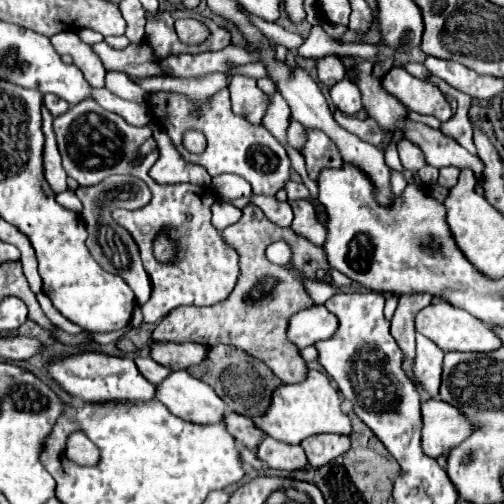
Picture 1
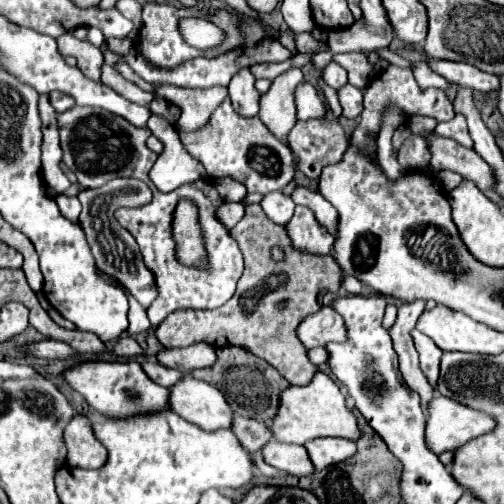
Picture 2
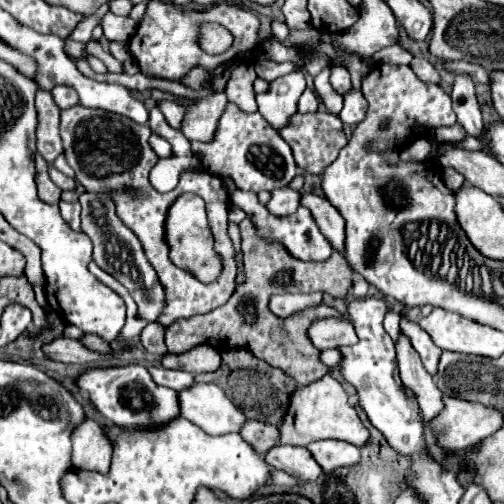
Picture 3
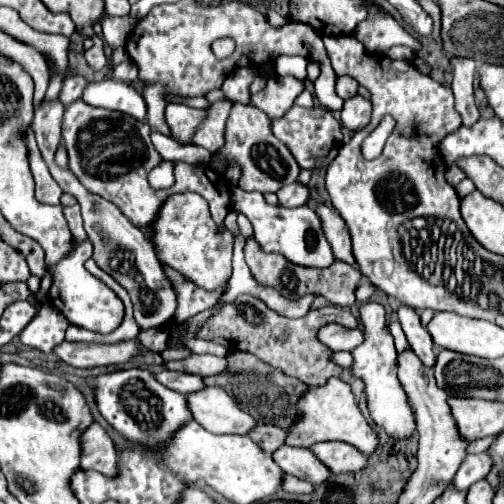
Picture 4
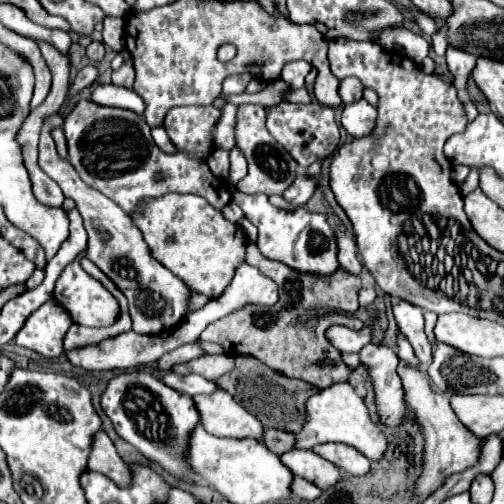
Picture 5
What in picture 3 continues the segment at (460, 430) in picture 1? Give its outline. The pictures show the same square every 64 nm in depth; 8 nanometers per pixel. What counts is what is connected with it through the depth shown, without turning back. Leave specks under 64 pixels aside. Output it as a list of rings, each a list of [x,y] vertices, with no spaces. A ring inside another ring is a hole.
[[[442,396],[442,402],[444,402],[444,408],[436,418],[430,420],[430,428],[432,432],[436,432],[436,444],[444,450],[450,448],[452,452],[460,452],[464,448],[470,448],[476,442],[494,434],[502,426],[502,416],[494,408],[486,408],[482,404],[472,404],[466,400],[456,400],[450,396]]]

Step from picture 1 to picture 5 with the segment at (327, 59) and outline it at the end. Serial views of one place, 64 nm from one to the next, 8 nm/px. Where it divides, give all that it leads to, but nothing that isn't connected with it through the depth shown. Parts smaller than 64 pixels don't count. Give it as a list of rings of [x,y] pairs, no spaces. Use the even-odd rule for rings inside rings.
[[[356,78],[340,80],[340,90],[338,92],[340,92],[340,98],[342,98],[344,104],[348,104],[352,100],[360,100],[362,98],[362,90],[364,90],[364,86]]]

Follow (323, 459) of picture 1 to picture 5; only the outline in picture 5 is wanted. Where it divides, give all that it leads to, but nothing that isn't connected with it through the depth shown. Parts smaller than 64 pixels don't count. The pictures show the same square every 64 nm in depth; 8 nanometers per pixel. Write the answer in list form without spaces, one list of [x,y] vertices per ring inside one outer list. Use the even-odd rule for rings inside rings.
[[[336,442],[318,444],[314,452],[352,476],[364,476],[370,470],[370,460],[348,444],[336,444]]]

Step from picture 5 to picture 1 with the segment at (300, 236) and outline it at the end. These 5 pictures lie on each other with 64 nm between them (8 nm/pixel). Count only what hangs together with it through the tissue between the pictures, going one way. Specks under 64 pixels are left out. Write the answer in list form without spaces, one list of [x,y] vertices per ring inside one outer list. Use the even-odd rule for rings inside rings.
[[[290,200],[290,206],[294,210],[292,230],[296,234],[306,236],[312,244],[322,246],[324,244],[324,226],[316,220],[314,206],[308,200]]]

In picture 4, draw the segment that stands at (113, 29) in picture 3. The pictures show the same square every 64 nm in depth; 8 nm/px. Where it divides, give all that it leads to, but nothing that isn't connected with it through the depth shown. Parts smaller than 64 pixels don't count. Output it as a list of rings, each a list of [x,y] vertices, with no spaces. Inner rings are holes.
[[[106,16],[104,18],[104,40],[110,44],[110,48],[124,46],[126,38],[130,36],[136,22],[130,16]]]

